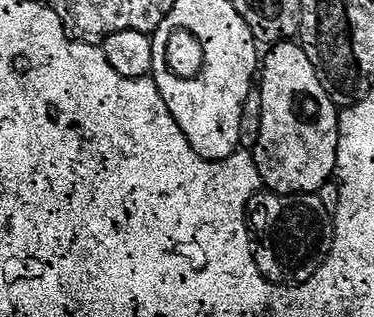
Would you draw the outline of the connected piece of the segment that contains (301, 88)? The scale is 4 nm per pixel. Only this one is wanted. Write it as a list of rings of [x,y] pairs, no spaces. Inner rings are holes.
[[[297,42],[272,45],[259,68],[261,129],[257,145],[251,148],[261,183],[270,193],[304,197],[317,194],[337,171],[339,146],[338,105],[323,86],[322,75],[311,66],[304,48]]]

